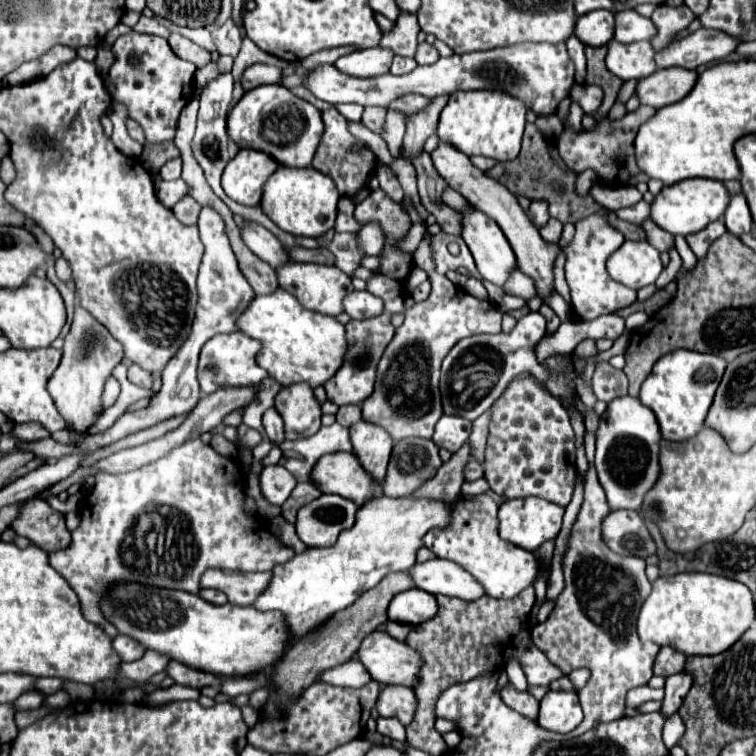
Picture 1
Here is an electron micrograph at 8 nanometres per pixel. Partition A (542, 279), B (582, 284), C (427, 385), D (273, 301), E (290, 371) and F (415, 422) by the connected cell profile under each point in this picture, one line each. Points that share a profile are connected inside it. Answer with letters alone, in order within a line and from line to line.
A
B
C F
D E

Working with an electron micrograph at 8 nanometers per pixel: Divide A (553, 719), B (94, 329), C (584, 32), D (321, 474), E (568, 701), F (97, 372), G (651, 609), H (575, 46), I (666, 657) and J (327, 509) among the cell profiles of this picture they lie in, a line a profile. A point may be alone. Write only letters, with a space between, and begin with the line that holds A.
A E
B F
C
D
G
H
I
J

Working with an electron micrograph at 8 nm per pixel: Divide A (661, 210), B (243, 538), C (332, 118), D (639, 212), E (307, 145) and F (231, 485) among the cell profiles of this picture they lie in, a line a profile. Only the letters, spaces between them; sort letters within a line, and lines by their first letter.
A
B F
C
D
E

